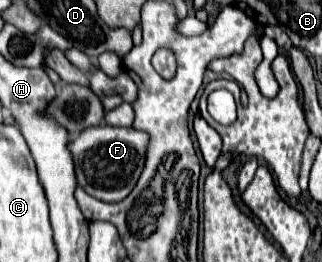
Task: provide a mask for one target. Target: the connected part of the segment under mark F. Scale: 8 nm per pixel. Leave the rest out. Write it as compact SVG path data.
M110 124L86 128L76 140L70 142L78 186L82 186L90 196L102 202L124 200L132 192L144 170L148 142L148 134L136 128L116 128Z

